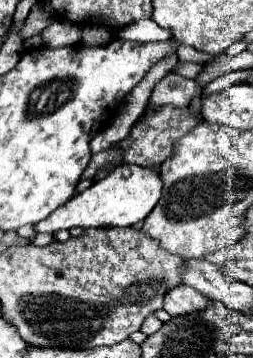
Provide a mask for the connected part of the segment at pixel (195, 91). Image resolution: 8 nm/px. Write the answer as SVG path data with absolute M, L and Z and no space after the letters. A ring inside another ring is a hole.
M171 72L155 84L147 106L151 106L151 110L159 106L185 108L193 96L201 96L201 86L197 86L195 80L189 80Z

